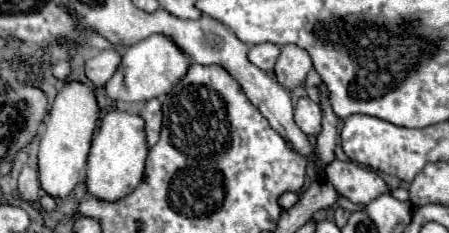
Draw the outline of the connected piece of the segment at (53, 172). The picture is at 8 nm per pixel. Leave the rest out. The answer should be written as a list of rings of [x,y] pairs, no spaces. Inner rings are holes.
[[[70,82],[66,84],[66,88],[60,90],[40,138],[38,172],[44,192],[48,192],[54,198],[64,198],[78,184],[84,170],[84,162],[88,158],[88,150],[98,118],[100,118],[100,110],[94,98],[94,90],[88,84]]]

